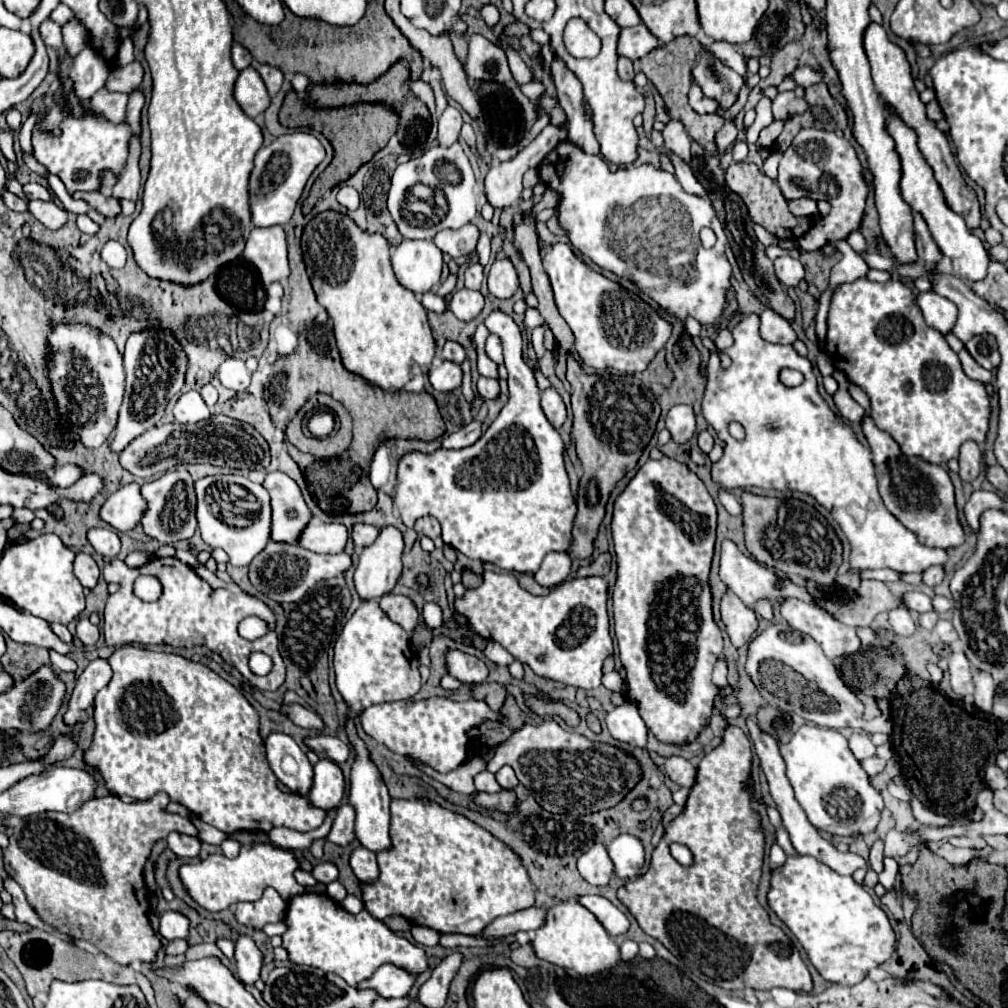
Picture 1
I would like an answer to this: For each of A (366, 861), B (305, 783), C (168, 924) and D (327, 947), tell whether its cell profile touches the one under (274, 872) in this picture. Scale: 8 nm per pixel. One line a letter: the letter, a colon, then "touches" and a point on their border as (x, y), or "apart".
A: apart
B: apart
C: apart
D: touches (292, 896)

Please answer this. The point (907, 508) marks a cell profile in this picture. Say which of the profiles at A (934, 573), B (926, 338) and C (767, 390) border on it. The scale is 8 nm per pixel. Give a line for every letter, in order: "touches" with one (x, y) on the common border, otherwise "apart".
A: apart
B: touches (899, 447)
C: touches (893, 513)

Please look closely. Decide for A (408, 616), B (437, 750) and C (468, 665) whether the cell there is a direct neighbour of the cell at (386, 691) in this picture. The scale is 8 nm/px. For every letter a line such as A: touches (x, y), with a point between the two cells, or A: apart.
A: touches (390, 619)
B: touches (383, 702)
C: apart

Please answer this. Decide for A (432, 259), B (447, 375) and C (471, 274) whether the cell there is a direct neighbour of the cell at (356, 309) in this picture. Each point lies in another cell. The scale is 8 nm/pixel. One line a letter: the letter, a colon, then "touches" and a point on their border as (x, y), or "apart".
A: touches (398, 278)
B: touches (430, 366)
C: apart

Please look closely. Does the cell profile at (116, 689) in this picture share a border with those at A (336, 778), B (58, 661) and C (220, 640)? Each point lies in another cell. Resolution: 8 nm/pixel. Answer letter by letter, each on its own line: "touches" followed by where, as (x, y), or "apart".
A: touches (315, 805)
B: apart
C: touches (125, 644)

